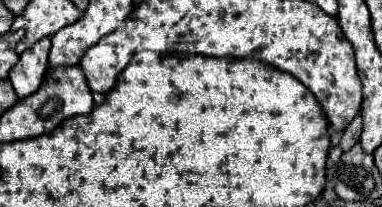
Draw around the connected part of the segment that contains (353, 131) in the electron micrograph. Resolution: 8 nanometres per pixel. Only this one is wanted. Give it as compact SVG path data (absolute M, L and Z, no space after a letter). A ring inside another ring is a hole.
M357 115L357 117L347 125L347 129L345 129L345 131L343 131L343 135L341 135L341 143L339 143L339 147L341 147L343 151L349 151L349 149L359 141L361 125L363 125L361 115Z

